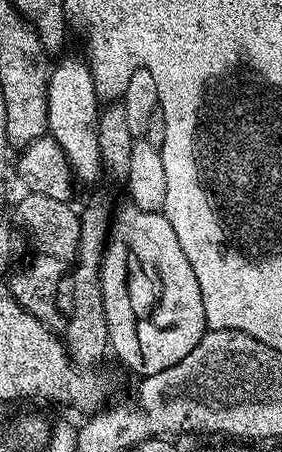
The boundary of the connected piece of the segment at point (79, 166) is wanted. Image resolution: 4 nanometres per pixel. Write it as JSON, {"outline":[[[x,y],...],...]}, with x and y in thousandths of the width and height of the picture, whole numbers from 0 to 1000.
{"outline":[[[284,122],[273,124],[245,124],[234,133],[216,133],[206,142],[199,135],[184,144],[167,199],[174,219],[167,292],[223,332],[262,392],[287,400],[330,398],[344,387],[362,387],[365,365],[344,312],[344,288],[333,281],[351,254],[351,228],[344,230],[351,190],[330,177],[312,139]]]}

